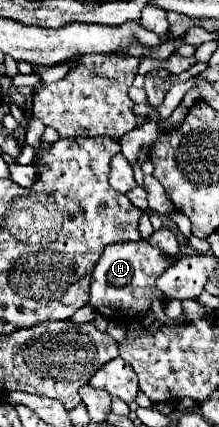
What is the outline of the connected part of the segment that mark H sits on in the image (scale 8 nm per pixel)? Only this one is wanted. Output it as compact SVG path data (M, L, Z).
M146 239L136 243L112 243L100 255L90 283L90 305L112 323L128 325L150 311L152 301L166 301L166 295L156 287L156 279L174 265L176 259L166 257L158 247L152 247Z

